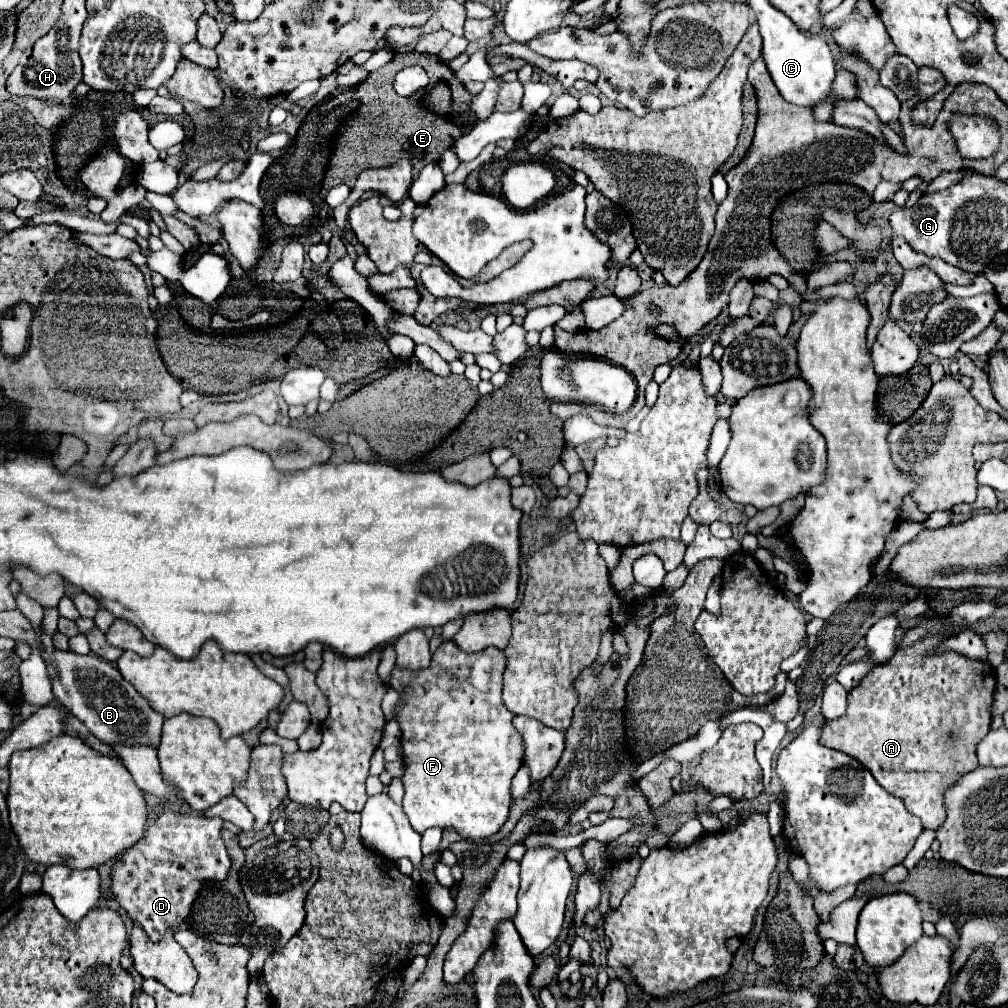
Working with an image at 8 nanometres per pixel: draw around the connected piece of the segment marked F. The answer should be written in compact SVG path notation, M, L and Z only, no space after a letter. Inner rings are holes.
M443 642L433 652L431 664L425 670L415 672L415 670L399 668L399 666L393 668L391 678L389 678L389 688L397 690L403 700L403 708L395 716L395 720L401 726L401 750L403 750L403 764L405 764L403 808L405 808L405 814L409 816L409 822L415 828L415 832L423 834L427 828L455 828L457 834L463 836L465 840L483 840L483 838L489 838L491 834L495 834L507 822L509 808L511 808L511 780L517 774L517 770L521 768L521 758L523 758L523 736L513 728L513 724L511 724L513 714L503 704L501 690L503 690L505 666L507 666L507 660L499 648L485 648L481 652L467 654L467 652L461 652L453 642Z

